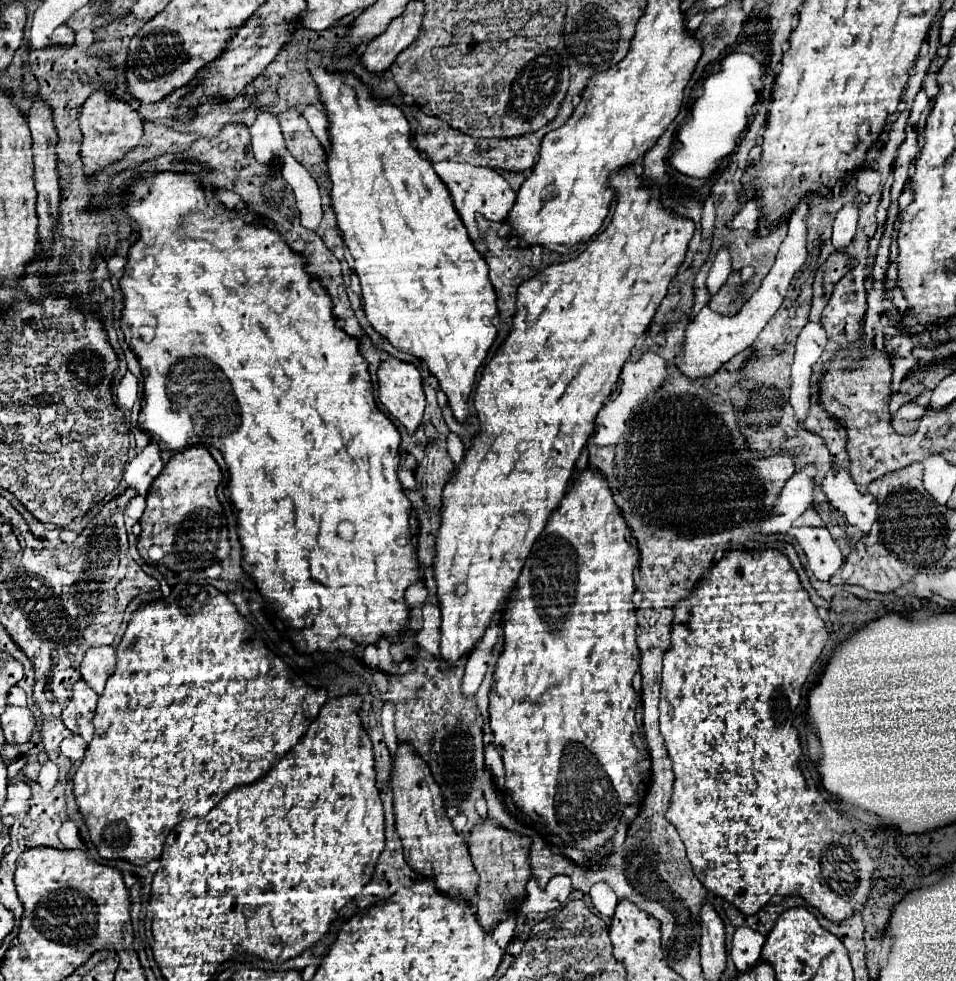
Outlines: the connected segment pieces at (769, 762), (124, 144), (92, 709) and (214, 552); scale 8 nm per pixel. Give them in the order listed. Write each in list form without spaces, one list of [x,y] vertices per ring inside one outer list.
[[[728,550],[718,562],[714,562],[704,576],[696,582],[686,598],[678,600],[674,606],[674,622],[670,628],[670,648],[664,652],[664,672],[662,672],[662,690],[660,690],[660,734],[664,738],[668,758],[672,760],[674,770],[674,788],[670,806],[664,818],[676,826],[692,870],[708,894],[722,896],[744,914],[758,912],[772,896],[802,896],[808,904],[818,908],[826,918],[838,922],[852,916],[858,910],[870,892],[870,880],[874,862],[862,842],[854,832],[850,820],[834,810],[816,784],[808,784],[810,776],[806,772],[806,760],[798,740],[798,730],[792,726],[794,710],[800,702],[802,684],[806,682],[814,662],[820,658],[827,644],[829,634],[824,620],[818,616],[818,608],[812,604],[808,592],[802,588],[796,570],[792,568],[786,554],[780,550]]]
[[[100,86],[88,96],[88,100],[82,106],[80,128],[84,134],[84,142],[82,142],[84,170],[86,174],[94,174],[106,164],[120,160],[128,150],[132,150],[138,144],[142,136],[142,118],[126,100],[120,100],[112,90]]]
[[[78,680],[70,704],[62,712],[62,722],[66,724],[66,728],[80,734],[86,740],[86,744],[92,740],[96,732],[92,724],[96,714],[96,702],[98,702],[98,694],[84,680]]]
[[[204,446],[184,448],[168,460],[166,468],[162,468],[150,486],[146,496],[148,506],[140,518],[142,532],[138,536],[138,552],[148,564],[154,564],[148,558],[148,550],[154,544],[164,550],[160,564],[164,562],[174,572],[198,572],[208,568],[208,564],[216,564],[228,558],[228,524],[216,494],[220,480],[222,472]]]

